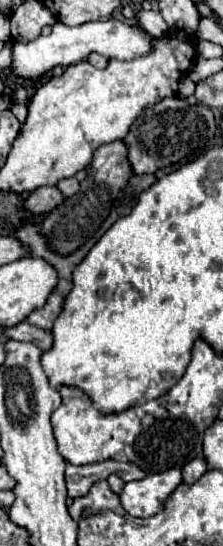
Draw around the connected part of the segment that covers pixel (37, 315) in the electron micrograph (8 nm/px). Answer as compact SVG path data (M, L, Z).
M51 293L51 297L47 299L45 307L33 311L29 317L27 317L27 323L39 327L39 329L51 329L55 319L59 317L59 311L61 311L61 305L63 305L63 297L59 293Z

